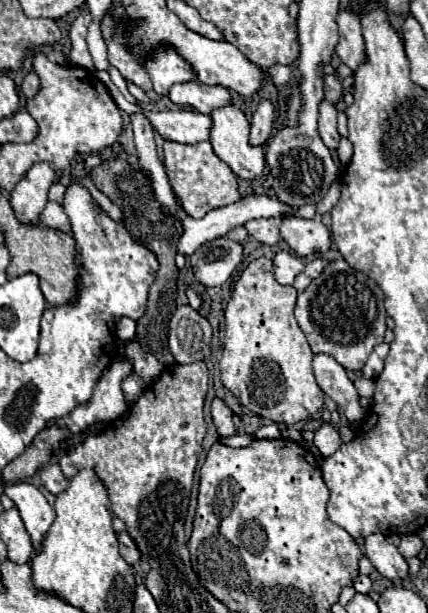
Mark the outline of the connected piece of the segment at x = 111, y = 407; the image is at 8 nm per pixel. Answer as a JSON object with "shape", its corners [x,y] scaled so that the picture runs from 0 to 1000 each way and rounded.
{"shape":[[[276,586],[243,605],[243,612],[234,615],[220,635],[220,644],[201,661],[182,661],[168,674],[159,674],[154,680],[136,680],[117,693],[136,693],[145,700],[159,700],[164,706],[178,706],[178,703],[196,703],[206,690],[229,690],[234,684],[252,684],[252,687],[276,684],[299,669],[280,625],[304,608],[308,608],[308,592],[299,586]]]}

